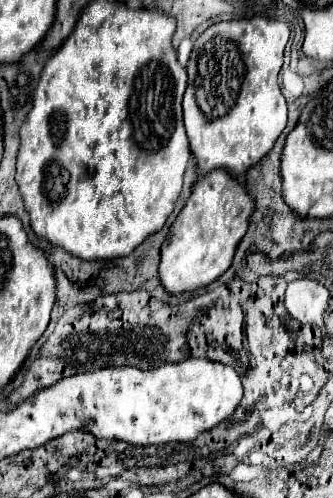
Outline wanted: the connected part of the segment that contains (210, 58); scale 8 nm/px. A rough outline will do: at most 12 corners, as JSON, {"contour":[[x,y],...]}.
{"contour":[[210,25],[182,101],[202,173],[244,175],[286,127],[288,25]]}

